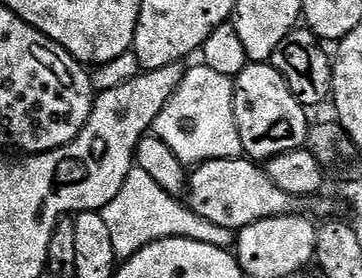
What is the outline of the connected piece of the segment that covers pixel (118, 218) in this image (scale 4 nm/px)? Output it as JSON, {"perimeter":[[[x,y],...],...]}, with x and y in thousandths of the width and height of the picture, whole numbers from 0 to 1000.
{"perimeter":[[[378,594],[365,604],[348,640],[348,658],[331,680],[320,741],[312,748],[309,813],[315,824],[315,867],[326,892],[326,914],[337,924],[373,917],[392,888],[412,874],[428,874],[436,860],[528,860],[555,874],[588,874],[608,845],[608,820],[586,809],[586,795],[564,795],[541,763],[528,759],[522,741],[503,745],[489,712],[461,701],[459,683],[398,608]]]}

